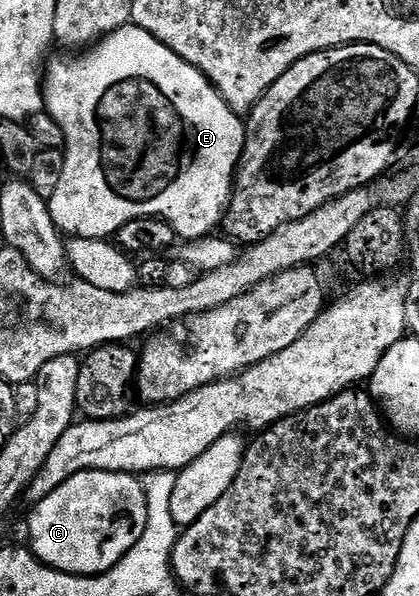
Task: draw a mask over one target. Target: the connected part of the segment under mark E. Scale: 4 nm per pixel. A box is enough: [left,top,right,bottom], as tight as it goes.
[43,23,247,239]

